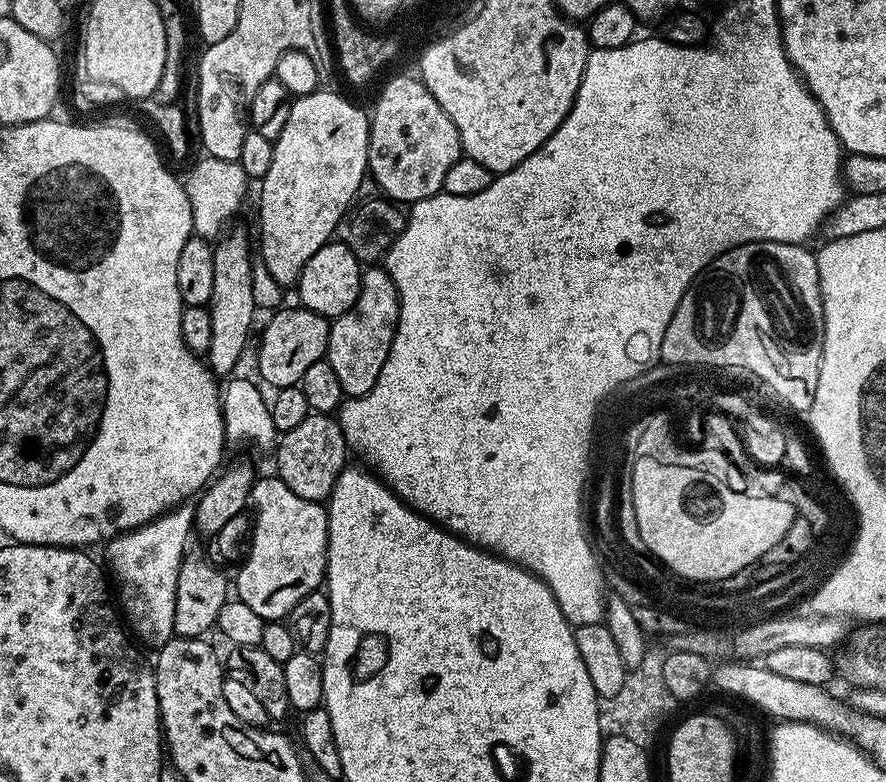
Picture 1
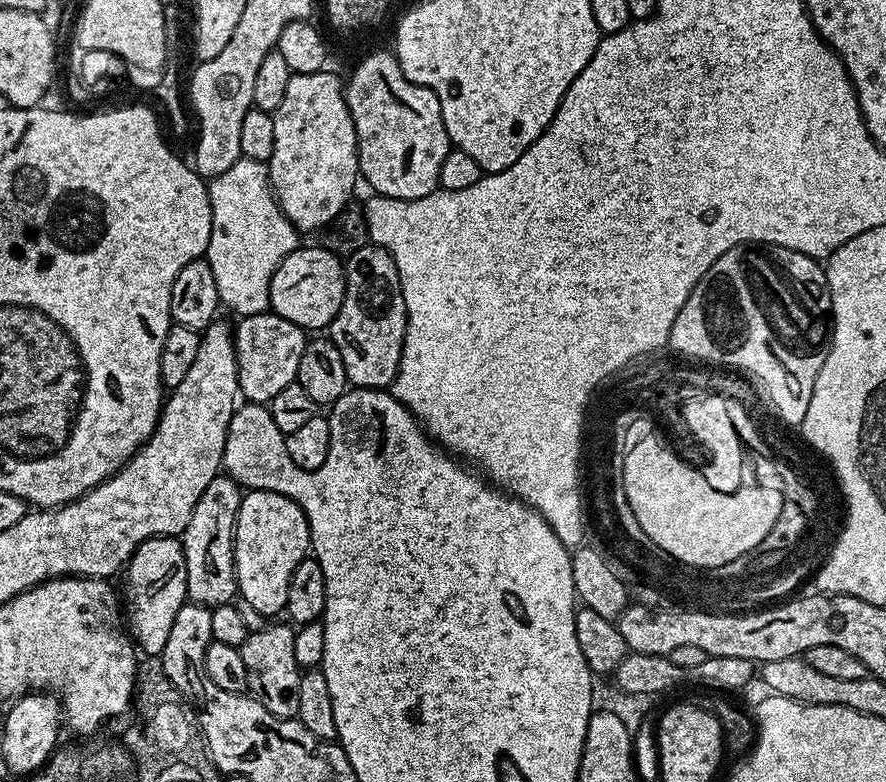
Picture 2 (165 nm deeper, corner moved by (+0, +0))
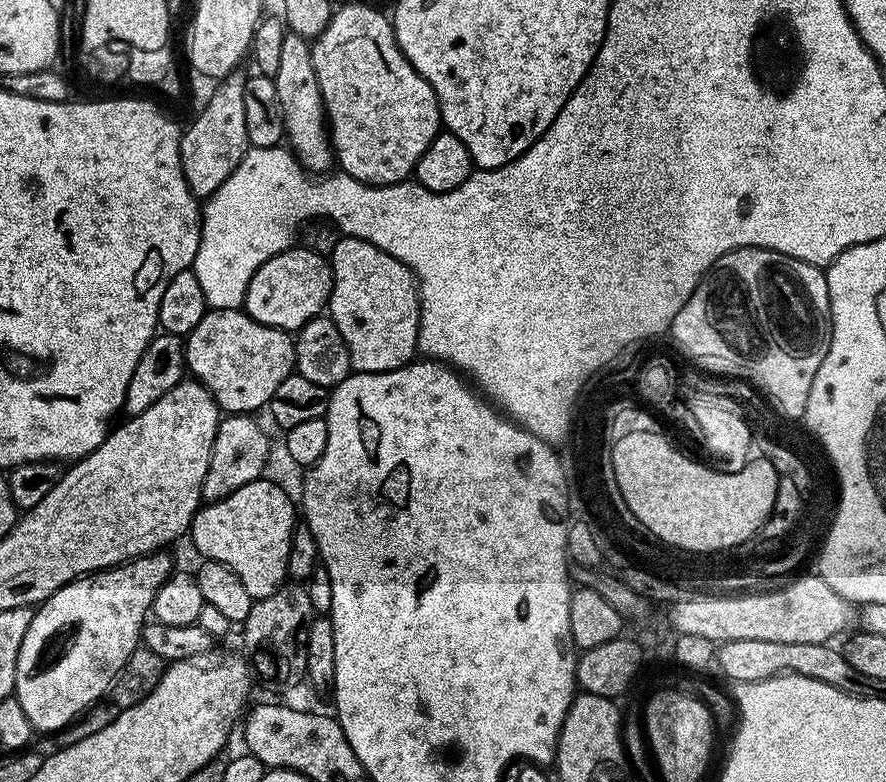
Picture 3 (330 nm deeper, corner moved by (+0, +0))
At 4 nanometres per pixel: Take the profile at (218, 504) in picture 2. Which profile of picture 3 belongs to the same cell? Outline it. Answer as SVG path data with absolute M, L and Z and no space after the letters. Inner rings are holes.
M228 414L216 427L216 441L212 447L210 466L202 489L205 501L225 500L234 490L265 475L264 467L268 464L268 436L260 429L260 424L248 414Z

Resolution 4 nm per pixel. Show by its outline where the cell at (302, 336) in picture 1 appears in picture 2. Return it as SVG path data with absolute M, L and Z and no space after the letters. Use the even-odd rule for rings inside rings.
M271 310L243 317L239 323L234 328L234 339L240 396L253 404L267 405L278 390L294 383L306 343L305 329Z

